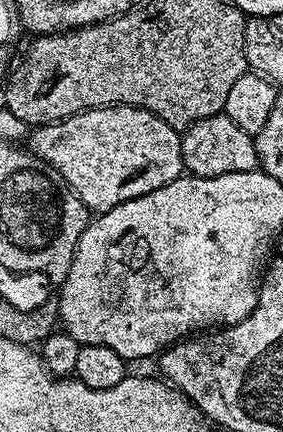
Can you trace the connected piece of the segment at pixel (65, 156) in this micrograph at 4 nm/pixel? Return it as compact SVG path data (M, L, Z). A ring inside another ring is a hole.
M102 106L96 110L83 110L80 114L64 118L62 122L36 126L29 134L29 149L61 172L75 195L91 212L112 210L117 208L117 204L125 204L125 200L157 192L157 188L165 188L165 184L177 180L184 173L180 131L153 116L153 112L132 106Z

